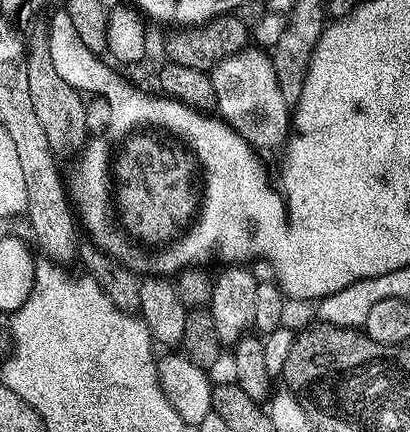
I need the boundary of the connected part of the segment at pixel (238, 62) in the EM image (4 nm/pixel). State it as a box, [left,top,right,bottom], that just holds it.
[211,46,291,149]

